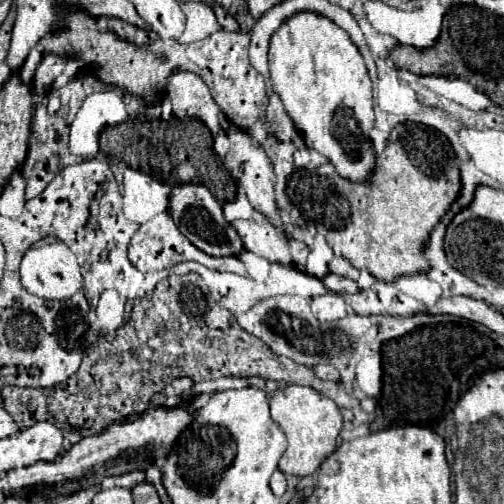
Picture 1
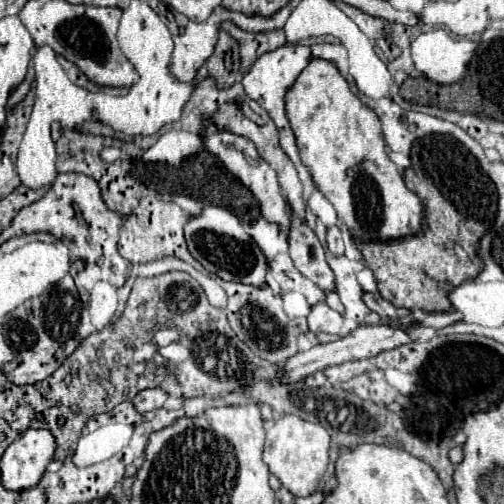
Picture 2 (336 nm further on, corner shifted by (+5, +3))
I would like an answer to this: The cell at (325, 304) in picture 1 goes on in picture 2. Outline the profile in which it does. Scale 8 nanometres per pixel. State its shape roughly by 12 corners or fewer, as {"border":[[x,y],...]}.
{"border":[[326,303],[312,307],[308,327],[314,333],[340,333],[342,315]]}

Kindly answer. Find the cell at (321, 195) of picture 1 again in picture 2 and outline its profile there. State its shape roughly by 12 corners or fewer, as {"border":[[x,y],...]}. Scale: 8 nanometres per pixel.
{"border":[[450,133],[404,171],[422,231],[358,243],[380,295],[444,313],[484,269],[498,191]]}

